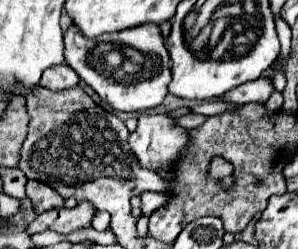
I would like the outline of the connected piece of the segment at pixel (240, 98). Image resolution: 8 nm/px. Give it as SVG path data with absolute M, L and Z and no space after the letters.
M258 78L254 82L242 84L242 86L234 88L234 90L230 90L230 92L226 92L222 96L222 100L228 102L228 104L234 102L234 104L242 106L242 104L248 104L248 102L266 102L272 92L274 92L272 82L268 82L266 78Z

